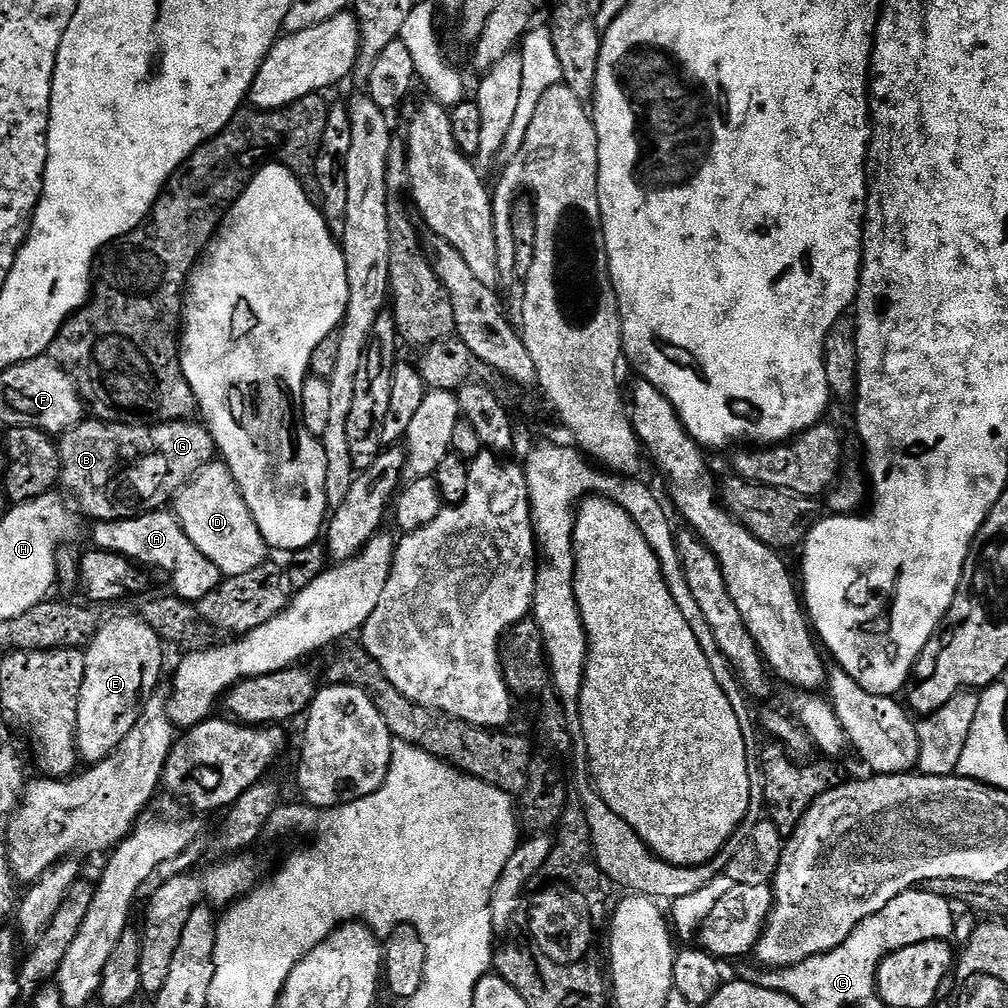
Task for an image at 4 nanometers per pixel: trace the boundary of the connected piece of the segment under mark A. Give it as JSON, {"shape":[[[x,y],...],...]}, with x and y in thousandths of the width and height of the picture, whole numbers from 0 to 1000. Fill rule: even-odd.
{"shape":[[[143,506],[141,508],[140,512],[131,512],[128,516],[103,516],[100,520],[93,521],[91,536],[95,540],[92,541],[100,548],[121,550],[144,564],[160,563],[171,574],[170,586],[180,595],[197,597],[200,593],[204,593],[204,589],[215,583],[220,574],[216,562],[212,562],[212,558],[208,558],[208,554],[204,554],[204,550],[200,550],[196,542],[192,542],[179,516],[170,507]]]}

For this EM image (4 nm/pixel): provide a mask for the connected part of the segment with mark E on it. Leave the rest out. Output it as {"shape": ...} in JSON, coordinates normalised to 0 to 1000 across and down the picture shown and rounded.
{"shape":[[[131,609],[131,611],[115,611],[112,615],[104,614],[99,620],[97,629],[87,638],[87,642],[83,647],[84,651],[84,672],[81,676],[81,685],[79,695],[76,702],[76,722],[75,722],[75,744],[80,755],[84,754],[84,759],[90,760],[103,754],[106,750],[110,750],[115,745],[115,741],[119,739],[125,732],[125,728],[129,728],[129,724],[133,724],[133,720],[139,715],[139,706],[143,703],[144,694],[156,689],[157,683],[155,678],[159,675],[159,666],[163,663],[163,643],[159,631],[155,626],[147,620],[138,609]]]}

